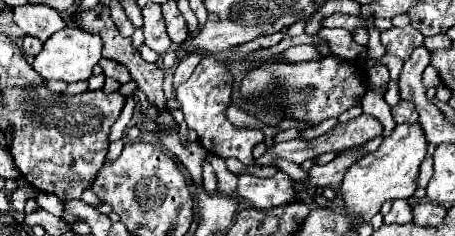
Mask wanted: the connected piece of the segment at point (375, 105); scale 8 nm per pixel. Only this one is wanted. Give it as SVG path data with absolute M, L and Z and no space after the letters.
M367 91L367 97L363 97L361 109L363 109L363 113L373 115L375 119L379 119L383 123L383 137L389 137L393 133L393 129L397 127L393 115L391 115L391 105L387 105L383 95Z

